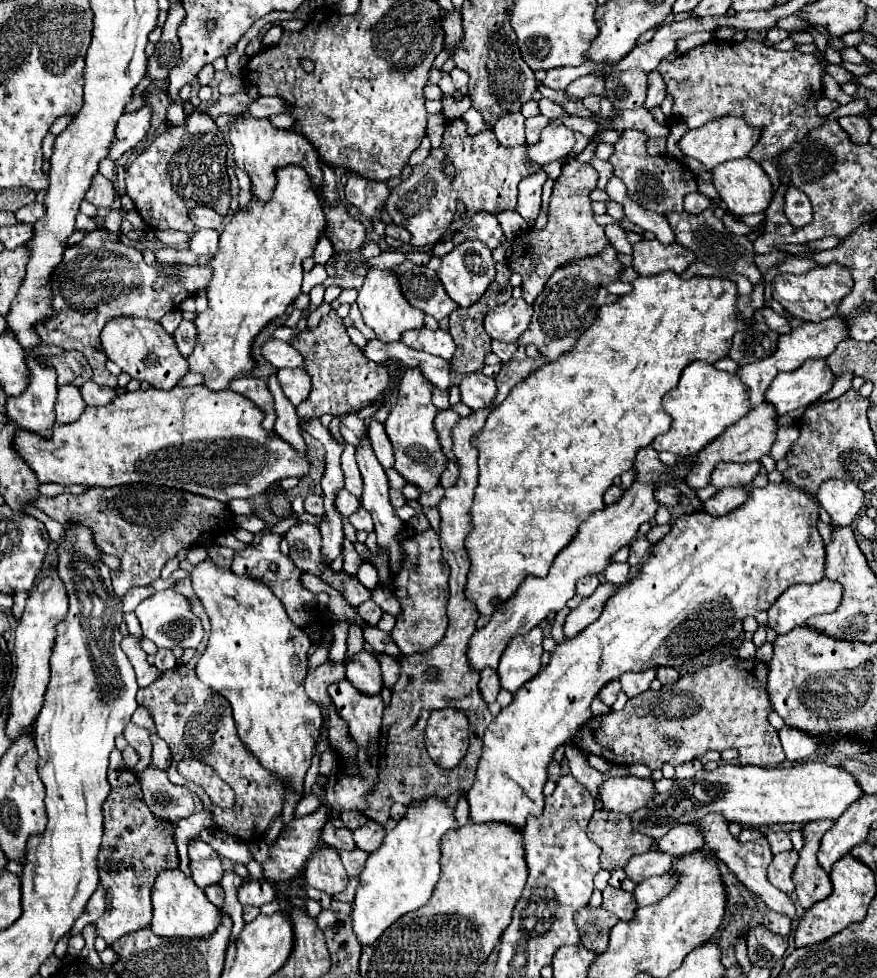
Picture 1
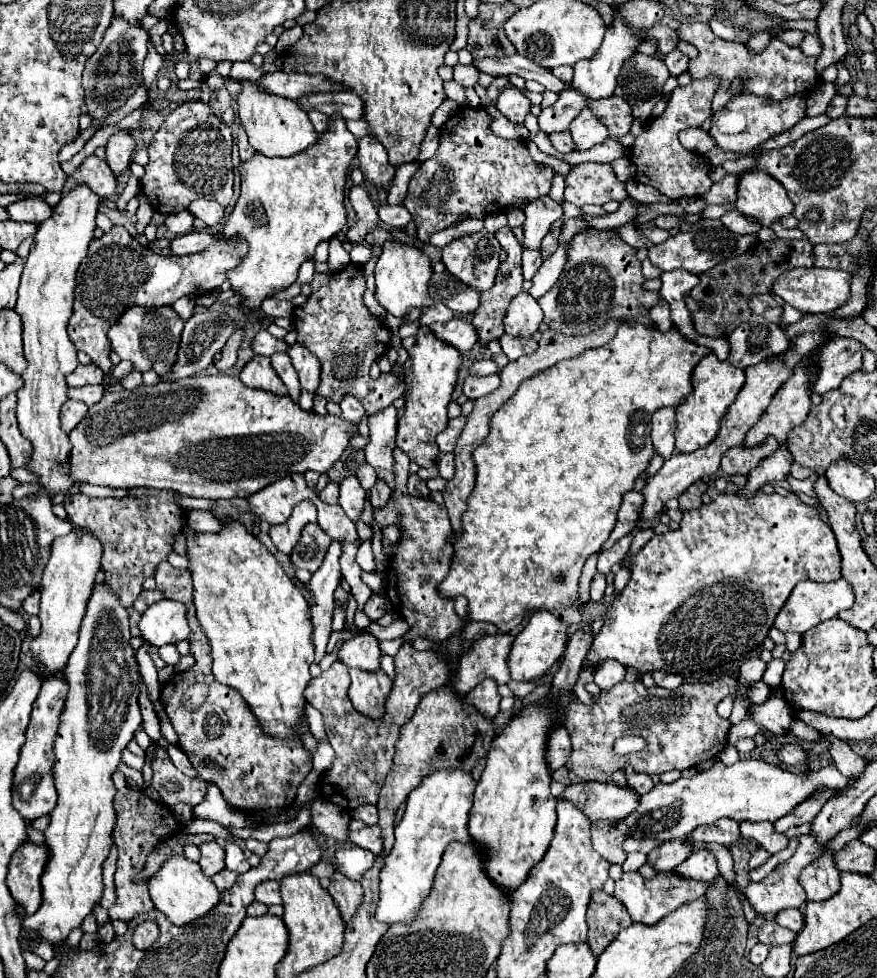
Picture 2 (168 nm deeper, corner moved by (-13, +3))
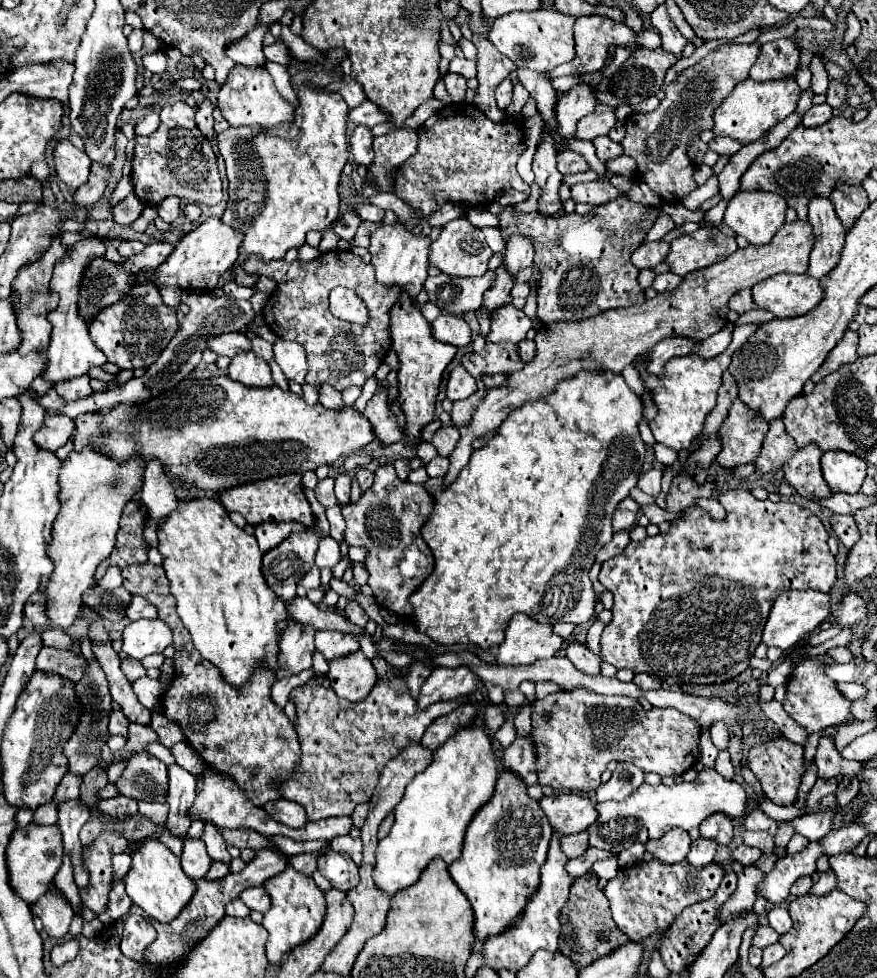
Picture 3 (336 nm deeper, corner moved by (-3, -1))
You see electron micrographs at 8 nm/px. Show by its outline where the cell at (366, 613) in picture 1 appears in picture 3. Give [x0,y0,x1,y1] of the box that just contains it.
[345,601,369,627]

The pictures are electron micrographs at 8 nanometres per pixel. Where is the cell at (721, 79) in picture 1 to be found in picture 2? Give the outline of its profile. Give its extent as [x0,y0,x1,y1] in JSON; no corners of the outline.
[677,21,819,113]

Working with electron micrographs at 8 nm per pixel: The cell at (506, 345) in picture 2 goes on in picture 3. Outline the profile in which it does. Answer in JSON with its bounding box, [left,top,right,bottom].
[519,339,535,363]

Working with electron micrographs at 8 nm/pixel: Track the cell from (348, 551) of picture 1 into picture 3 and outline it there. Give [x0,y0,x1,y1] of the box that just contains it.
[221,475,313,525]

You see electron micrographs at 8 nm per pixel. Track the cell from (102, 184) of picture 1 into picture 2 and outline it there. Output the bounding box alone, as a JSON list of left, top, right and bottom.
[61,155,117,199]

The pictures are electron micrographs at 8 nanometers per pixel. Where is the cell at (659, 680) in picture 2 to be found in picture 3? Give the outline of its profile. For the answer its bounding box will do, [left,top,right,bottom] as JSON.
[633,673,661,691]

